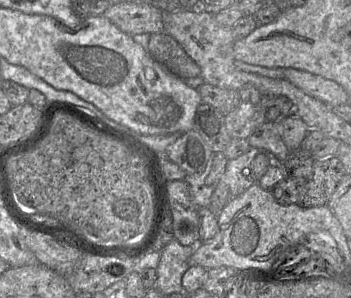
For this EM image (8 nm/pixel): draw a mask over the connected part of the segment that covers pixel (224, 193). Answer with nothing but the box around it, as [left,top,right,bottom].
[208,148,288,216]

